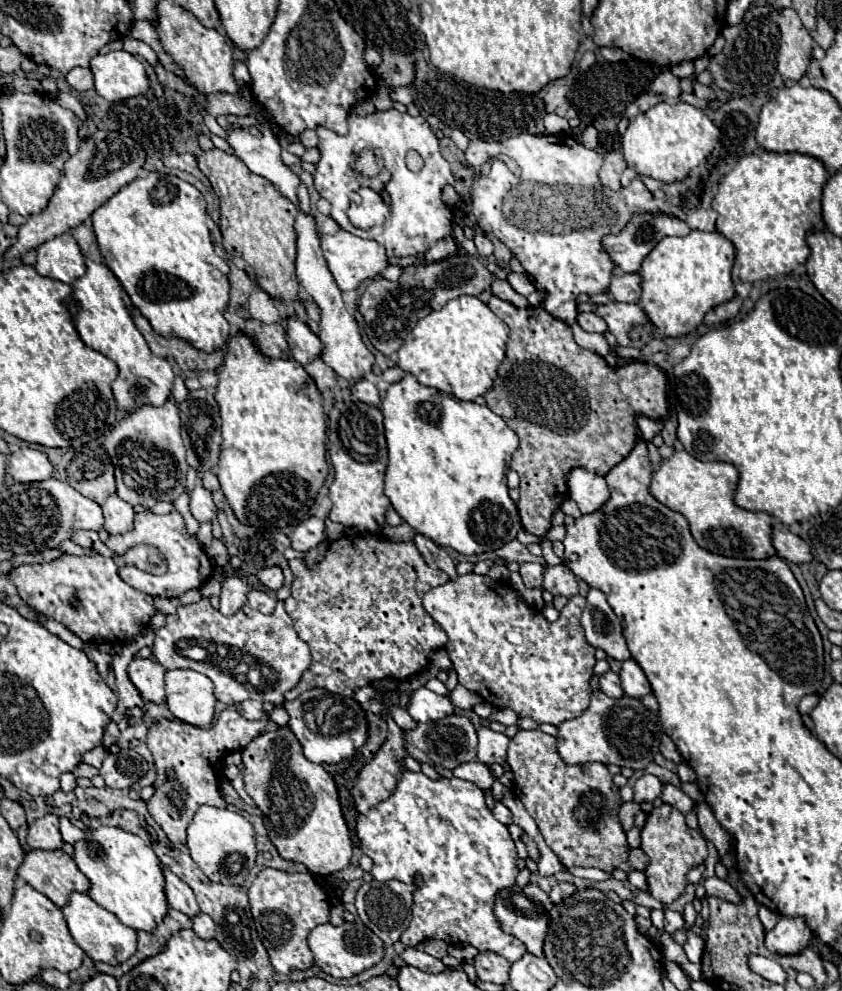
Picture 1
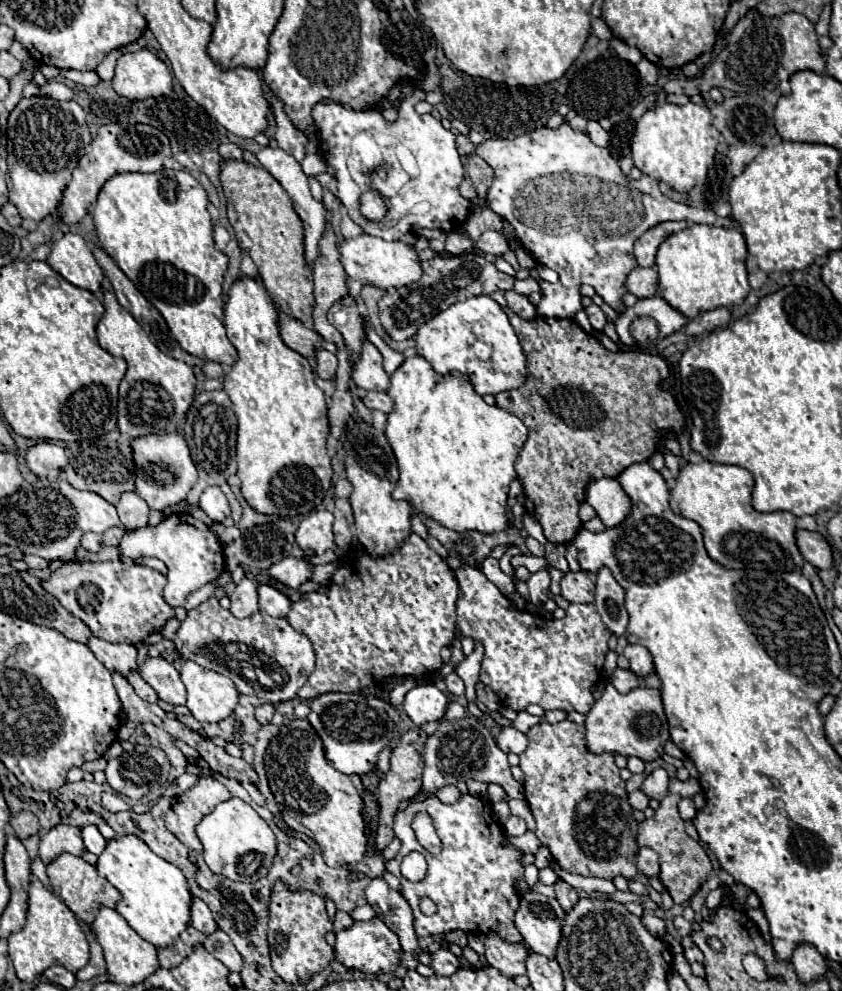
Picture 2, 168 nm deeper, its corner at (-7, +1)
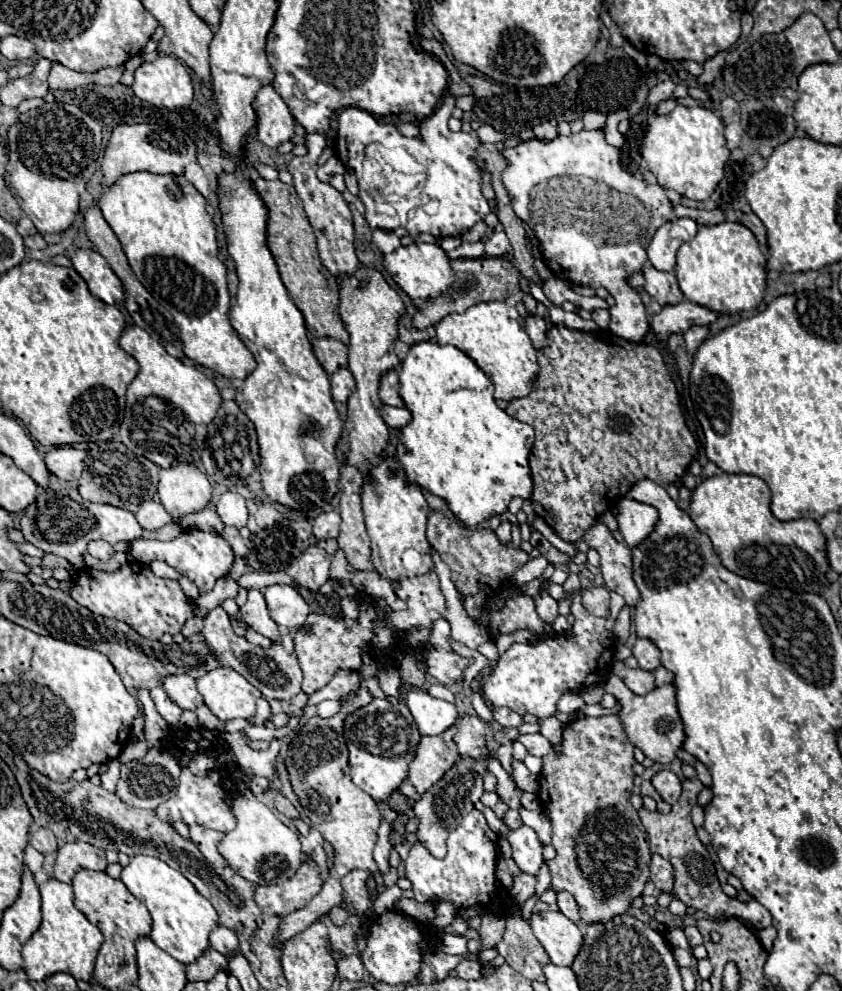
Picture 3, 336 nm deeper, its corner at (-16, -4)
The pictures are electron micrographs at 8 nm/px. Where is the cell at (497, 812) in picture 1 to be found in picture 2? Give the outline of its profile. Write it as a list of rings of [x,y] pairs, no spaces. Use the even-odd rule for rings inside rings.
[[[509,816],[505,828],[507,828],[507,834],[511,834],[511,836],[521,836],[521,834],[527,832],[525,820],[521,820],[521,818],[517,818],[517,816]]]

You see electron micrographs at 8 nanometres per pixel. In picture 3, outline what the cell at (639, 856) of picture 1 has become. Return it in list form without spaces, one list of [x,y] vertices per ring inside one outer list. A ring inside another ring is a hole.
[[[652,855],[652,861],[650,861],[650,881],[664,893],[672,891],[672,885],[674,885],[672,871],[674,869],[672,869],[670,861],[666,861],[660,855]]]

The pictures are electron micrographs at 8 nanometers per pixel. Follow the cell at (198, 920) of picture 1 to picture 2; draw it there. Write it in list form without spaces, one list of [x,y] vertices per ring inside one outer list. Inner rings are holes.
[[[215,930],[211,936],[207,936],[205,950],[213,958],[217,958],[221,964],[225,964],[225,968],[229,968],[229,972],[241,972],[243,958],[237,952],[237,948],[233,946],[231,938],[223,930]]]

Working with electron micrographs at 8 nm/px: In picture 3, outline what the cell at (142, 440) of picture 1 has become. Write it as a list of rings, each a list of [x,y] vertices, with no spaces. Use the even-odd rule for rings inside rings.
[[[174,461],[168,469],[160,469],[158,475],[160,503],[174,517],[198,513],[212,499],[212,485],[194,463]]]

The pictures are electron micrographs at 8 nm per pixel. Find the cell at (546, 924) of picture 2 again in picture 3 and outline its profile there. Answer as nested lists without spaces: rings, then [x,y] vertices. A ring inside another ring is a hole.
[[[540,911],[528,917],[536,939],[554,965],[572,965],[582,945],[582,931],[560,911]]]

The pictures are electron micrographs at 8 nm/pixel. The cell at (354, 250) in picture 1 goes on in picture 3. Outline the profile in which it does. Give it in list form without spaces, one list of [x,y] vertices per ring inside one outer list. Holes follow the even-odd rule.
[[[414,243],[408,247],[398,247],[394,253],[382,257],[382,265],[386,273],[394,279],[394,283],[410,297],[410,299],[430,299],[448,289],[454,281],[454,271],[450,269],[450,259],[442,251],[440,245],[430,243]]]

